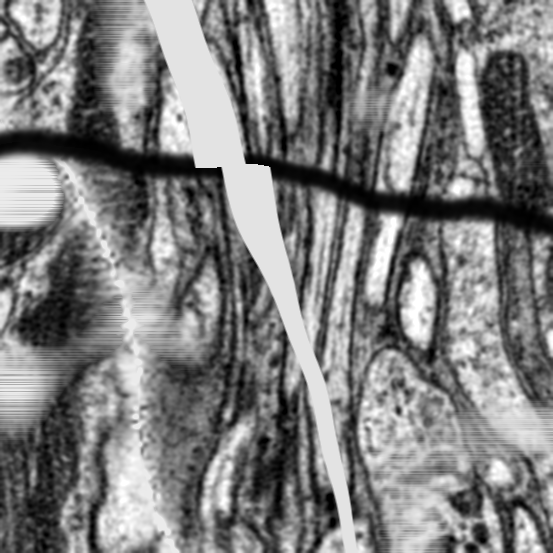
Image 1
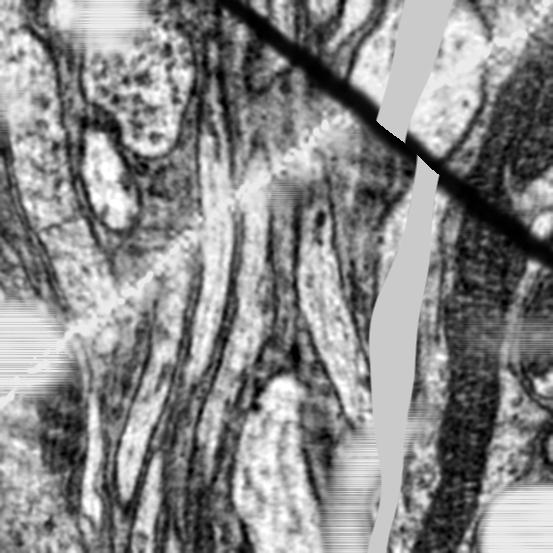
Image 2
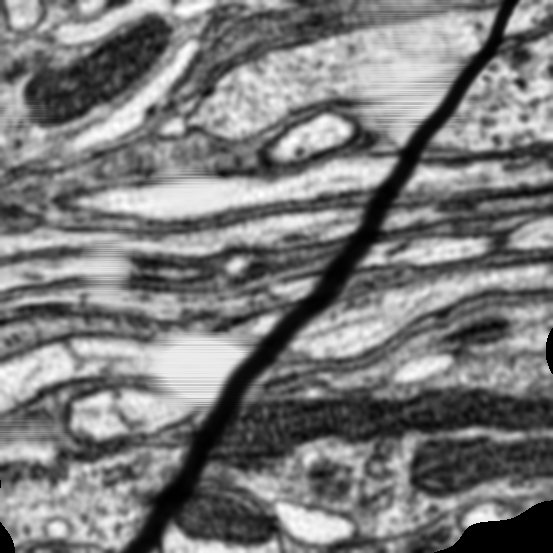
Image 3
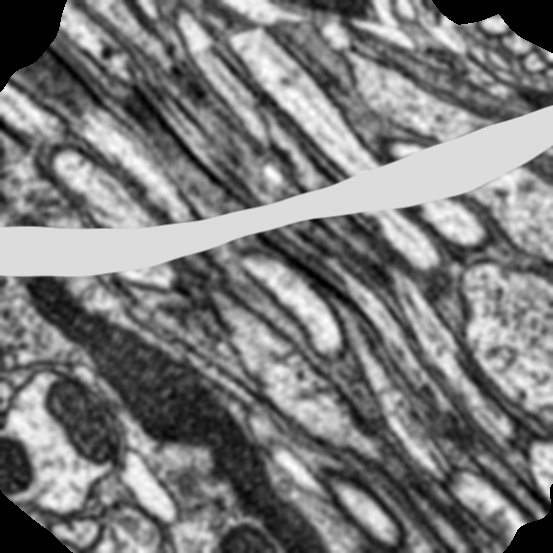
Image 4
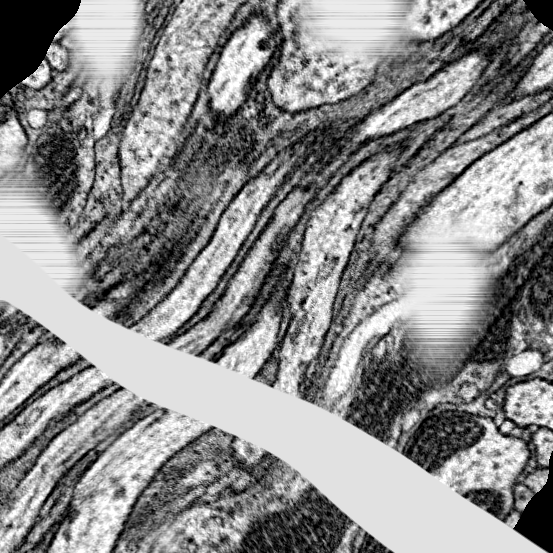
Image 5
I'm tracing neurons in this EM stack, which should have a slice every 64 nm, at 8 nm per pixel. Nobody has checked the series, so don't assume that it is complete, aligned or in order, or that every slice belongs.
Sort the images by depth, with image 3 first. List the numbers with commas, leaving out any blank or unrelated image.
3, 4, 1, 2, 5

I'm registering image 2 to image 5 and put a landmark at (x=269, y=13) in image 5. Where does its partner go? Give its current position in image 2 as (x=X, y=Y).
(x=82, y=95)

